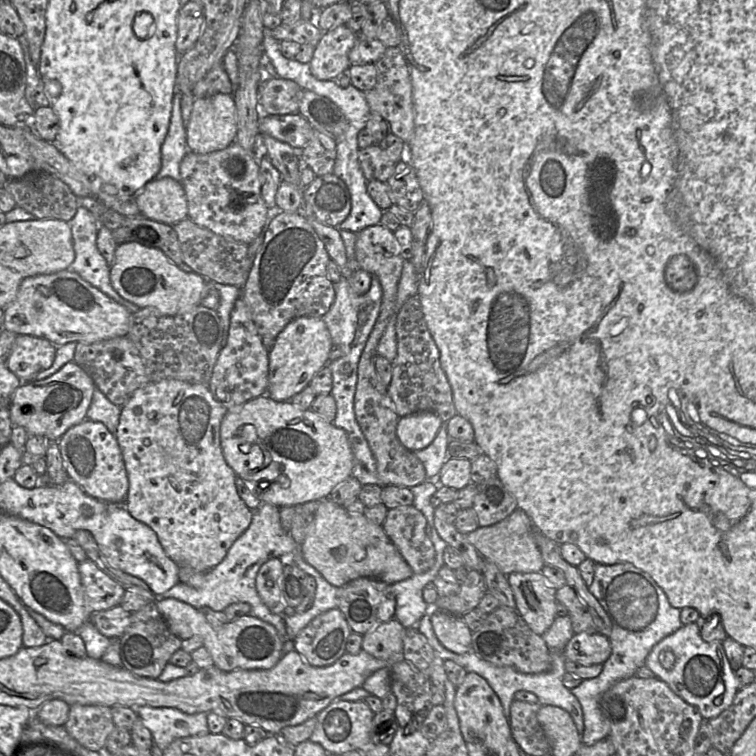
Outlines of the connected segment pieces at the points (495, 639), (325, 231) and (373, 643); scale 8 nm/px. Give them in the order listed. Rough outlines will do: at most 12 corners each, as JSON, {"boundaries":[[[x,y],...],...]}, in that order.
{"boundaries":[[[516,608],[472,632],[471,650],[524,674],[552,669],[544,639]],[[302,203],[301,213],[323,242],[330,259],[349,279],[348,258],[338,228],[317,220]],[[395,618],[363,635],[362,650],[404,660],[405,629]]]}

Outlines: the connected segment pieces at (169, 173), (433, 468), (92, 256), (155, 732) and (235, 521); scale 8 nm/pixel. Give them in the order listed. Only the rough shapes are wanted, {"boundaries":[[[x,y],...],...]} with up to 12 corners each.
{"boundaries":[[[182,93],[173,96],[169,128],[154,179],[180,181],[180,164],[191,151],[181,114]],[[447,422],[422,450],[411,451],[424,466],[426,481],[435,481],[450,459]],[[79,206],[69,223],[75,251],[70,269],[126,307],[97,248],[100,217]],[[139,706],[135,712],[164,751],[209,733],[207,713]],[[208,386],[121,408],[124,507],[207,572],[249,527]]]}

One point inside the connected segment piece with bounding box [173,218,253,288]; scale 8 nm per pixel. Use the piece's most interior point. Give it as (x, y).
(223, 260)

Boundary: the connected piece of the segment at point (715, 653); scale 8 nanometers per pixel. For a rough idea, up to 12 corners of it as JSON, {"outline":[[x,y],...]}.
{"outline":[[693,622],[656,644],[645,666],[704,720],[739,690],[719,641]]}

